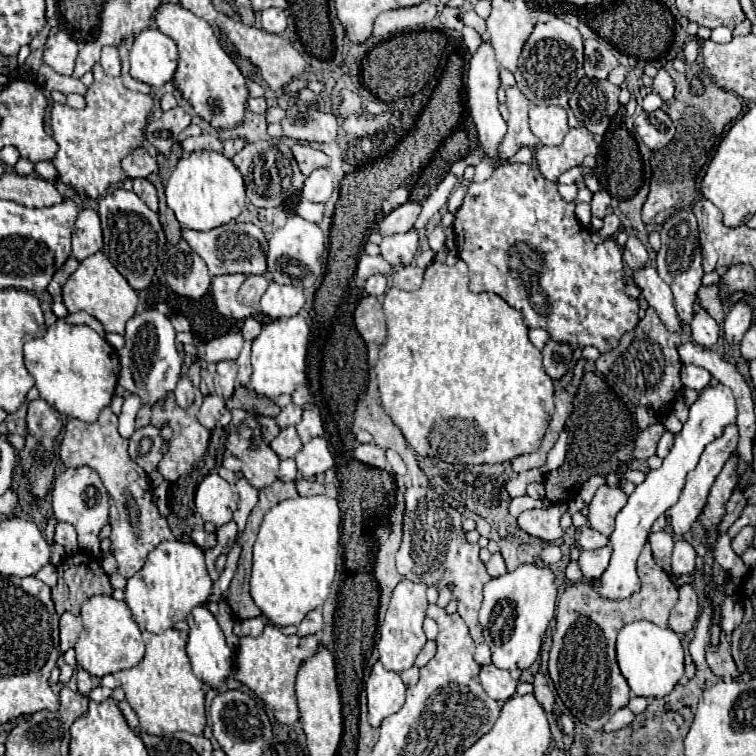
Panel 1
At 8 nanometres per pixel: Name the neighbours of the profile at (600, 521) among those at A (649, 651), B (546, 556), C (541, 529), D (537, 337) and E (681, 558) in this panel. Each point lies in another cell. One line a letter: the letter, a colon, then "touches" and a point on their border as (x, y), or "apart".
A: apart
B: apart
C: apart
D: apart
E: apart

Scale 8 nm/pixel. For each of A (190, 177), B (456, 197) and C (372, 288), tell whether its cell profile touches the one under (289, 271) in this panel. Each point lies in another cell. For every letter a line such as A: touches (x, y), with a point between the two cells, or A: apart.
A: apart
B: apart
C: apart

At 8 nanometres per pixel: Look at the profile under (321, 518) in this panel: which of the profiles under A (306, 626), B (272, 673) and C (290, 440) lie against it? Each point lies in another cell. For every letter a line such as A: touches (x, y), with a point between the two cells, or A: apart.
A: touches (307, 613)
B: touches (273, 624)
C: apart

